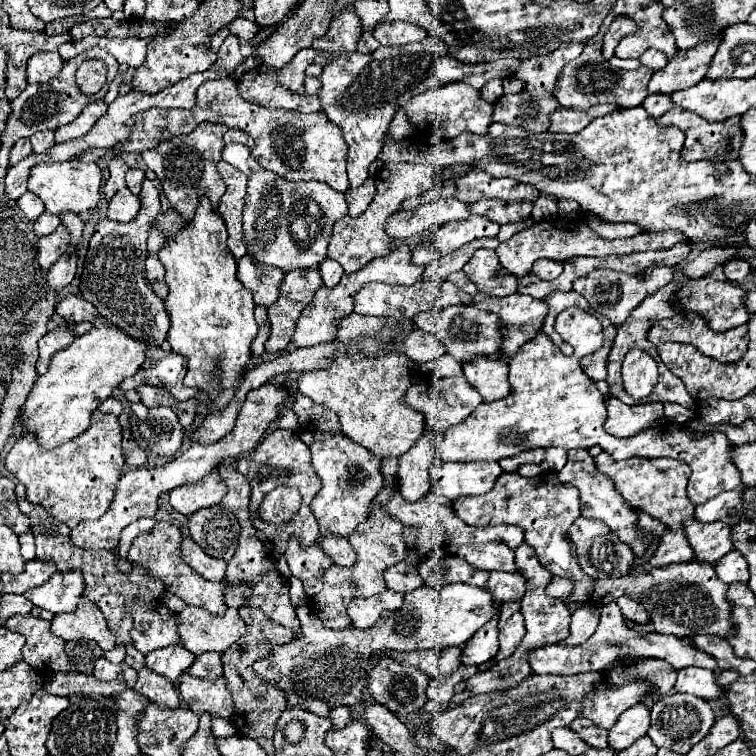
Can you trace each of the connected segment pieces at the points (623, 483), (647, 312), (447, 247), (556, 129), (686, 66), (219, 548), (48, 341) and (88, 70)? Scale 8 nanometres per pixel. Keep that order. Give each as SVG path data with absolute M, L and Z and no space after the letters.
M600 453L596 459L600 473L612 479L614 489L626 499L628 505L646 511L648 515L660 519L670 531L684 529L686 519L694 519L694 505L686 495L686 485L690 477L690 467L685 463L666 458L631 458L616 461L608 453Z
M674 277L666 287L658 289L656 293L652 293L650 297L646 297L646 299L642 301L642 305L638 305L638 307L630 313L630 317L626 319L626 323L622 323L622 325L618 327L618 333L616 333L616 339L614 339L614 345L612 345L612 353L610 353L610 357L608 357L608 379L606 379L606 381L608 381L608 385L610 385L610 395L618 397L620 401L636 403L632 397L628 397L628 393L624 391L624 385L622 385L620 367L622 367L624 355L626 355L630 349L644 349L644 351L650 351L652 357L658 357L656 347L648 341L648 331L650 331L650 327L654 325L654 321L660 321L660 319L666 319L666 317L674 317L674 315L678 315L678 313L682 311L680 301L676 299L676 293L678 293L680 287L682 287L682 283Z
M472 215L470 221L462 221L462 223L450 221L438 227L432 235L422 237L420 243L412 249L410 261L418 267L426 267L428 263L438 261L434 259L440 255L448 255L456 249L459 249L458 251L466 249L468 245L474 245L474 241L484 241L486 237L496 237L498 229L500 229L498 223L478 215Z
M592 105L588 109L568 109L558 107L550 115L550 131L552 133L580 133L594 117L604 117L606 113L612 113L616 105Z
M706 41L706 45L698 45L698 49L690 49L690 53L678 53L674 59L668 59L666 69L652 75L648 91L670 97L676 91L694 87L704 79L716 47L718 41Z
M212 505L196 511L188 519L192 539L216 559L230 561L238 547L240 525L234 513L222 505Z
M66 321L64 327L58 327L54 331L48 331L48 335L40 341L40 359L36 363L36 371L42 375L48 371L50 367L50 359L56 351L64 349L68 343L72 343L76 339L74 335L74 323Z
M96 59L84 61L76 73L76 83L78 83L80 91L86 95L98 93L102 89L104 81L106 81L106 65Z

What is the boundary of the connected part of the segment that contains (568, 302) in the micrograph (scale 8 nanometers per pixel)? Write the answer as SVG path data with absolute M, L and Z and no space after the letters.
M552 291L544 301L548 303L548 315L546 315L546 319L544 319L542 331L554 341L554 345L558 345L558 347L562 349L562 353L572 355L574 349L572 349L566 341L562 341L562 337L554 331L554 321L556 321L556 317L558 317L558 313L564 311L564 309L568 309L568 307L578 305L578 307L584 307L584 309L586 309L586 305L588 305L586 299L584 299L582 295L578 295L578 293L574 293L574 291L568 291L568 293L564 293L564 291Z

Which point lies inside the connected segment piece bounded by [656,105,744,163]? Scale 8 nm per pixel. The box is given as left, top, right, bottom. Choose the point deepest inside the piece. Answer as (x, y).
(714, 142)

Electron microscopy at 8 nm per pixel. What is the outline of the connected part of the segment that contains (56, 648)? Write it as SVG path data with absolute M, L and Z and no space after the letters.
M14 615L6 627L26 637L22 649L24 659L38 671L70 671L70 661L64 653L64 639L52 635L50 621L34 615Z

